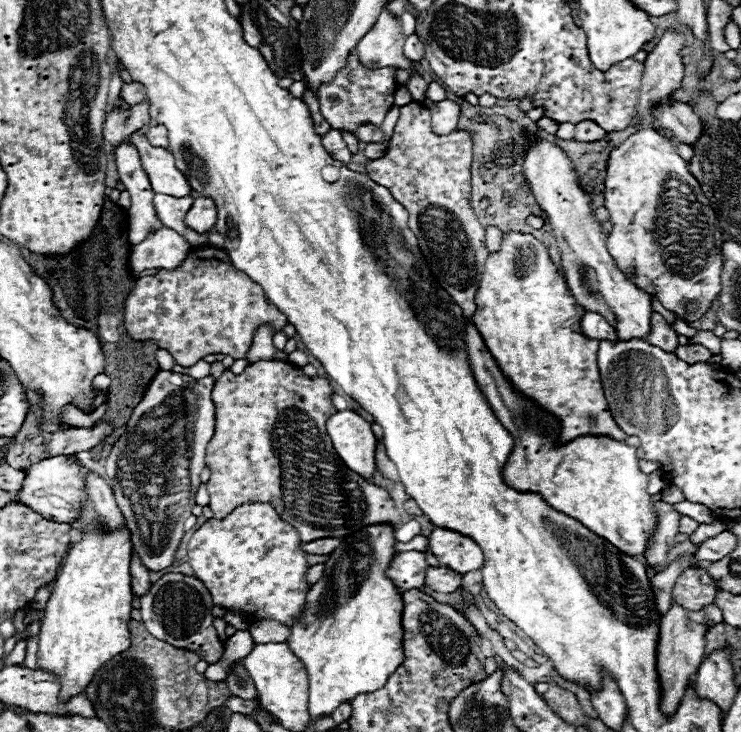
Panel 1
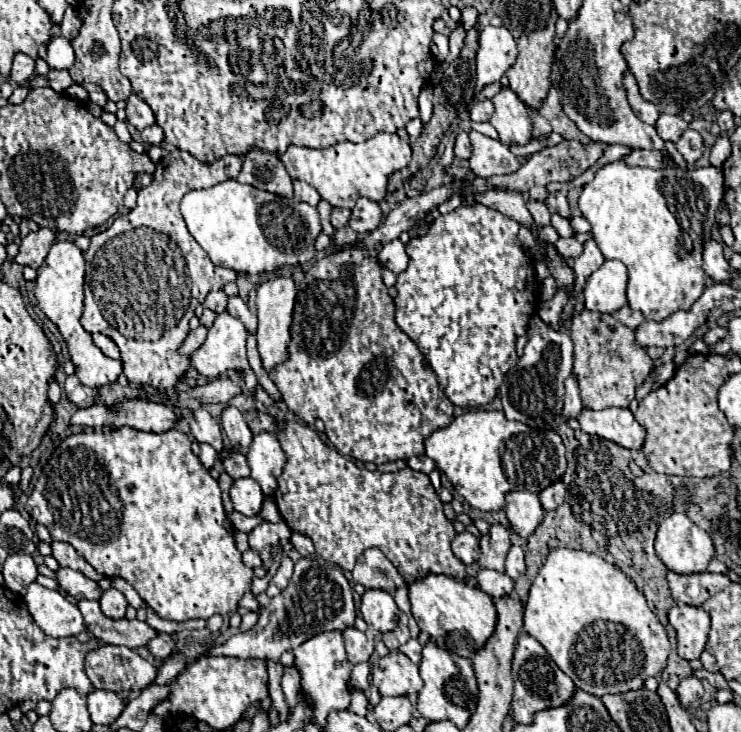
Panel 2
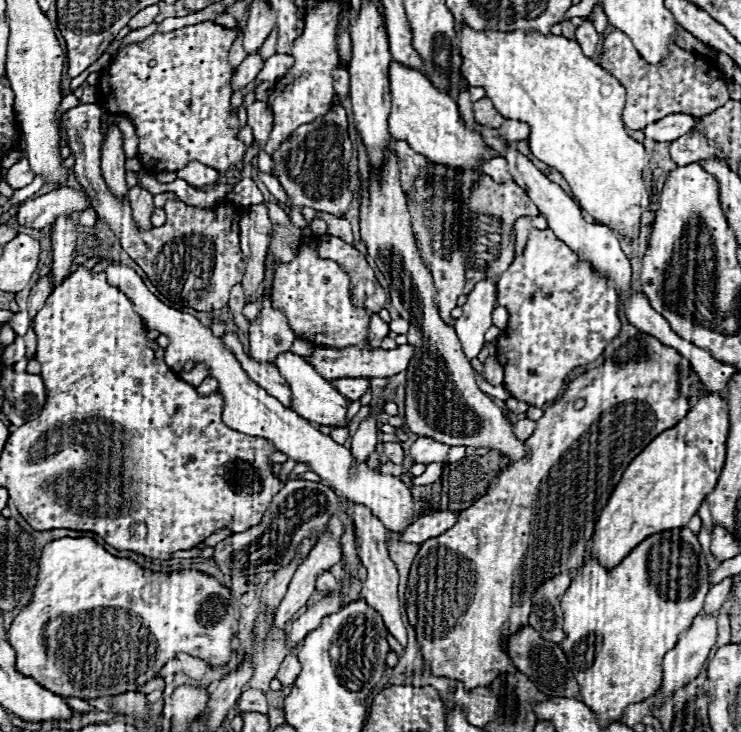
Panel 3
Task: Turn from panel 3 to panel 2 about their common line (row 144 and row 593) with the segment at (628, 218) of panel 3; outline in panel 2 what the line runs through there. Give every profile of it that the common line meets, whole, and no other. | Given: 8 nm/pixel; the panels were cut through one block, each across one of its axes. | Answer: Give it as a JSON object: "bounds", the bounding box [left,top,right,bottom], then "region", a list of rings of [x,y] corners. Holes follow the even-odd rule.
{"bounds":[524,548,670,696],"region":[[[556,548],[548,554],[548,560],[540,568],[532,584],[532,594],[524,606],[524,630],[546,648],[550,658],[574,680],[580,690],[594,696],[642,688],[646,678],[658,676],[664,670],[670,654],[666,630],[648,608],[646,598],[636,588],[634,580],[630,580],[616,564],[584,550]]]}

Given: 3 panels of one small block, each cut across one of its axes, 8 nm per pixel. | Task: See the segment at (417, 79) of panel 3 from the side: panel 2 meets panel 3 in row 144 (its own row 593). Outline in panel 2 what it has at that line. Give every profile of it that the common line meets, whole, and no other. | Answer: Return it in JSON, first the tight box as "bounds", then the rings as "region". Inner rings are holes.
{"bounds":[410,574,496,660],"region":[[[428,574],[424,580],[412,582],[410,604],[412,614],[422,632],[430,634],[430,640],[436,642],[442,650],[454,652],[462,658],[472,660],[474,654],[484,648],[486,640],[494,634],[496,628],[496,606],[492,598],[476,586],[470,586],[462,580],[454,580],[448,576]]]}

